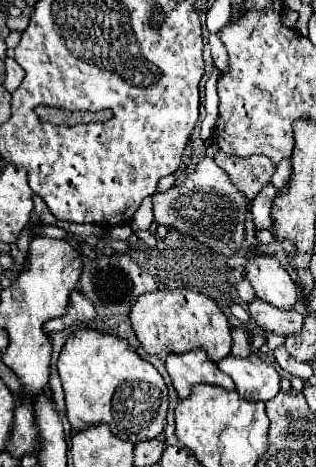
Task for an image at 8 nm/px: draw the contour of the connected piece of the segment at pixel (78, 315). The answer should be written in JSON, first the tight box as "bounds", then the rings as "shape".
{"bounds":[45,289,97,333],"shape":[[[77,289],[71,291],[69,295],[69,305],[67,305],[67,313],[59,319],[51,319],[45,323],[45,333],[51,333],[51,331],[61,331],[63,327],[71,327],[73,323],[79,323],[79,321],[91,321],[95,319],[97,313],[95,313],[95,307],[93,303]]]}

